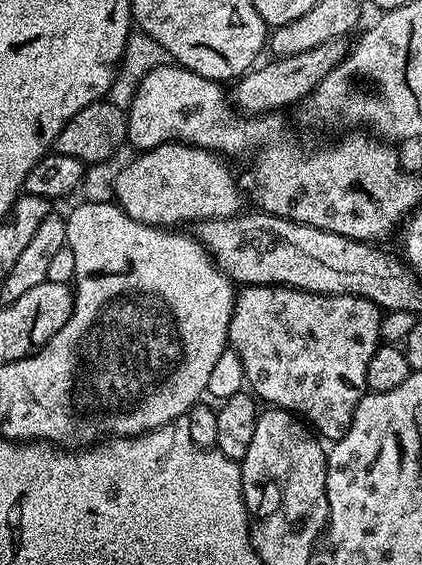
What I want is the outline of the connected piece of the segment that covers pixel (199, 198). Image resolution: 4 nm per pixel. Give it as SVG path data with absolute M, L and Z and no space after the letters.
M184 142L160 144L157 148L134 155L130 165L115 178L115 203L133 220L154 226L181 226L184 220L196 222L236 216L242 211L241 192L237 189L237 180L233 177L232 170L224 162L226 163L218 153L211 152L208 148L195 148Z

